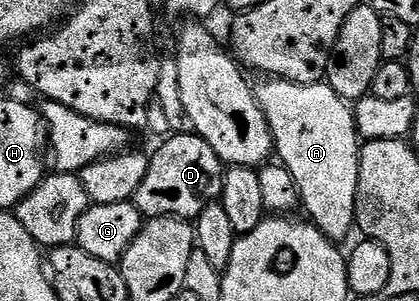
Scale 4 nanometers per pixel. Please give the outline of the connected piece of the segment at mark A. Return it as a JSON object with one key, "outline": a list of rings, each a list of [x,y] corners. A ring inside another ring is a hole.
{"outline":[[[265,78],[260,82],[262,84],[258,83],[255,88],[257,101],[273,135],[275,156],[283,167],[291,170],[291,178],[295,178],[295,186],[299,186],[303,212],[306,212],[304,215],[328,240],[342,242],[355,232],[355,198],[359,186],[362,146],[350,101],[342,98],[328,82],[296,84],[276,78]]]}

